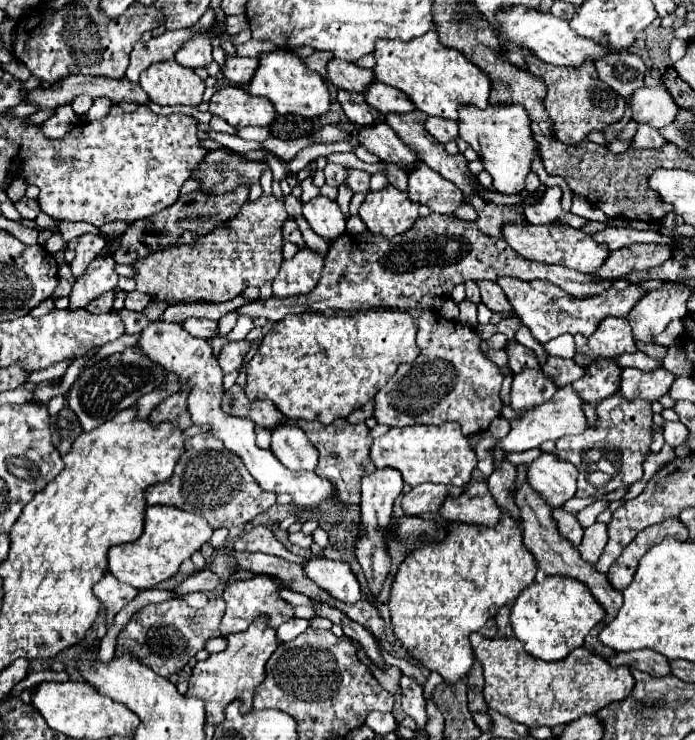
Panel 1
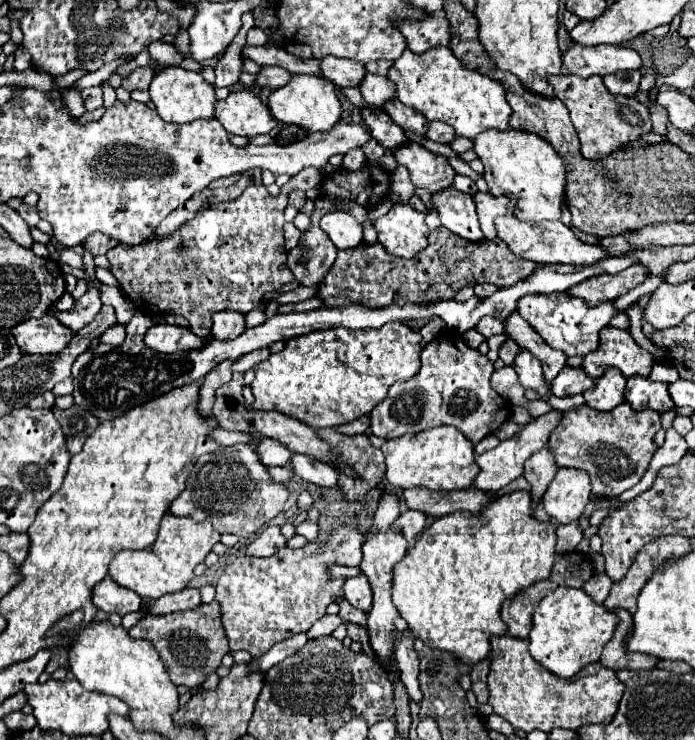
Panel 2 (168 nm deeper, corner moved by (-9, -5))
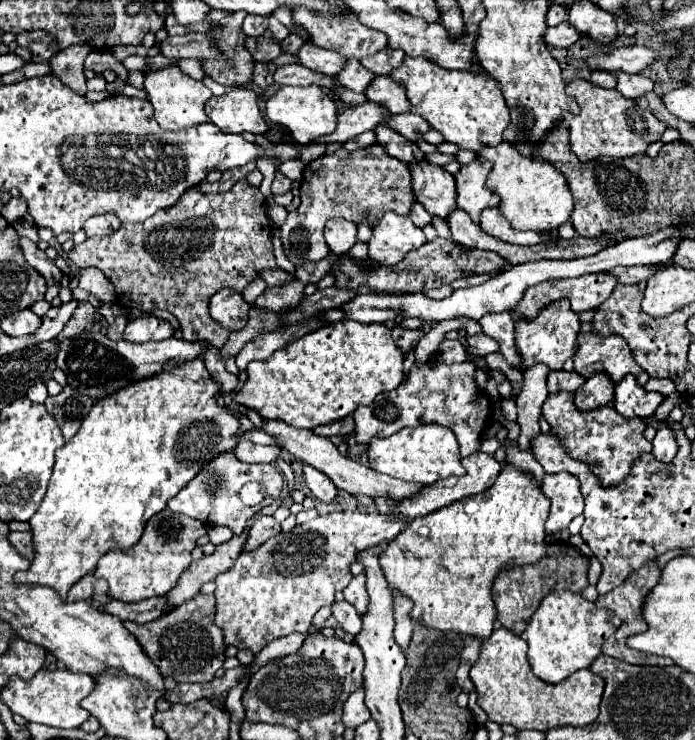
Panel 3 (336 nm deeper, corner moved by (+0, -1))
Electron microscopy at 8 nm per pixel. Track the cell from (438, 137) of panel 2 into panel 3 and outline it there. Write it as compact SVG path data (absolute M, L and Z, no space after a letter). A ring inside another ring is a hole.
M403 112L403 114L393 114L389 116L389 120L385 122L391 130L399 132L401 136L409 138L411 142L423 138L423 134L431 128L427 126L427 122L423 122L423 118L419 118L417 114L411 114L411 112Z

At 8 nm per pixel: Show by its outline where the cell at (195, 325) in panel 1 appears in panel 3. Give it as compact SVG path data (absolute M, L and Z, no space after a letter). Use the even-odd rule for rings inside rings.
M221 288L215 292L209 304L211 316L229 330L241 330L249 318L249 304L243 300L241 292L231 288Z

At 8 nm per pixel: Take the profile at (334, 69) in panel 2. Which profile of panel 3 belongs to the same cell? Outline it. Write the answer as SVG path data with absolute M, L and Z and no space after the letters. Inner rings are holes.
M305 42L301 46L301 50L297 52L297 58L305 68L327 74L327 76L335 76L345 66L345 58L341 54L319 48L311 42Z

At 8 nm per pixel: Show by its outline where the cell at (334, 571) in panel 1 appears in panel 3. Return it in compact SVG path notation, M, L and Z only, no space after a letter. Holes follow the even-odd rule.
M365 574L353 576L351 584L343 590L343 594L345 594L345 600L347 600L349 604L353 604L359 614L365 614L365 612L367 612L369 596L367 596L367 590L365 590Z

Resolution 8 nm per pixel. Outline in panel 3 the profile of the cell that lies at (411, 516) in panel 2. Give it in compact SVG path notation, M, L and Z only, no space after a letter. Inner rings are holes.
M333 512L317 516L305 524L297 524L291 532L281 532L275 538L267 540L255 550L243 552L235 566L215 578L217 590L217 616L215 624L225 632L225 644L235 648L249 648L255 654L263 650L271 640L293 634L307 632L315 612L323 606L335 602L335 592L343 590L351 582L351 564L357 560L357 554L369 546L375 546L383 540L393 540L403 528L405 520L391 520L387 514L363 514L363 512Z

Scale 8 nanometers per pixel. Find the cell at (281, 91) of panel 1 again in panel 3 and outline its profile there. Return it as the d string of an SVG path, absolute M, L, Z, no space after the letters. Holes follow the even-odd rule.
M283 86L273 98L267 100L267 118L275 124L285 126L293 140L297 144L311 144L317 142L321 136L335 132L337 128L337 106L335 100L331 98L329 92L325 92L323 88L315 88L315 86L307 86L307 88L291 88L291 86Z

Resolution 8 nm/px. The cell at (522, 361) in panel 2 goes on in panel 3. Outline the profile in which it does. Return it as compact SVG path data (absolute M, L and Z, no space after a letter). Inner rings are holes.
M491 312L491 314L485 314L479 320L479 324L481 324L483 334L499 342L501 354L507 358L507 362L519 368L519 354L515 354L515 340L513 340L515 338L513 316L509 312Z

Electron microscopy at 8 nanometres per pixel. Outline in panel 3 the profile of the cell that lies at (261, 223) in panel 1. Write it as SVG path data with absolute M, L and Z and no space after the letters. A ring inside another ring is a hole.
M239 180L231 190L219 194L203 194L197 188L187 190L171 210L159 210L145 222L125 222L111 236L91 236L83 244L75 244L67 254L75 268L99 268L115 286L117 300L131 300L131 310L167 310L177 316L183 338L187 342L205 340L221 350L231 334L209 314L209 300L221 288L243 290L259 276L259 270L275 268L275 254L271 244L271 222L265 214L265 196L259 188Z

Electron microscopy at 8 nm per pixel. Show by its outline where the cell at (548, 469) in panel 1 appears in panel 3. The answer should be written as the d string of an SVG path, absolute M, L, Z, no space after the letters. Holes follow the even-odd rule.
M549 474L541 484L543 494L551 500L549 518L545 522L547 534L557 534L565 530L571 520L583 514L583 496L579 490L579 480L573 474Z

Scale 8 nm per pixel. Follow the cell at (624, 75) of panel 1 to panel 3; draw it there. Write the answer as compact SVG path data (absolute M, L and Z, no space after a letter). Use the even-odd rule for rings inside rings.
M597 70L591 74L589 78L591 84L599 86L599 88L613 88L615 86L615 76L611 72L605 72L605 70Z

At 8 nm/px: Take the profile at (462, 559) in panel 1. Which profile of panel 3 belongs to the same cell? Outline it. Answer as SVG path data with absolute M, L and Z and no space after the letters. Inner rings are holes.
M505 464L491 490L459 500L447 508L431 512L423 518L409 522L399 536L395 536L379 556L379 564L385 572L391 588L407 594L413 600L413 620L437 630L455 630L459 634L471 634L487 638L495 624L493 606L493 580L495 576L515 564L531 564L545 554L545 520L549 502L541 492L541 484L527 472Z

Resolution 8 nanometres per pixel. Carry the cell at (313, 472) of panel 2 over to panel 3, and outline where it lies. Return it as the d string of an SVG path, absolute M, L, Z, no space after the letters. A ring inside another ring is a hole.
M303 466L303 474L305 474L307 488L313 492L313 496L317 500L333 502L337 498L337 488L335 488L335 484L325 474L315 470L313 466Z

